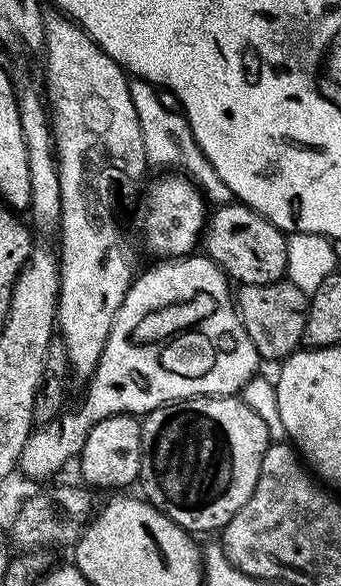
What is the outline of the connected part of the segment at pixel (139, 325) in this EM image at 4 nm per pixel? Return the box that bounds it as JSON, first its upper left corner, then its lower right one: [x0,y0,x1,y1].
[20,252,258,482]

